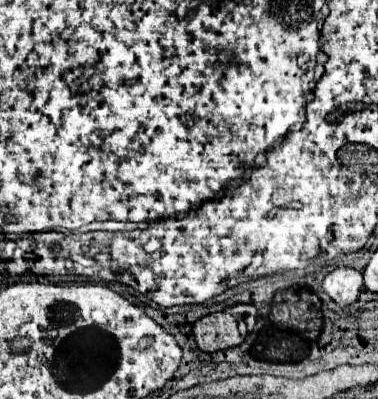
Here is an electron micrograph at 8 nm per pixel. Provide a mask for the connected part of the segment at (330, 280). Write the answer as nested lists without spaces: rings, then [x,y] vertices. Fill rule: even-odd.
[[[336,267],[324,277],[324,291],[338,303],[350,305],[358,299],[362,289],[362,273],[352,267]]]

